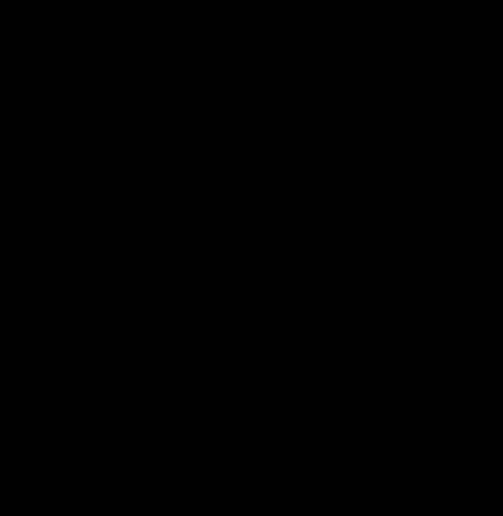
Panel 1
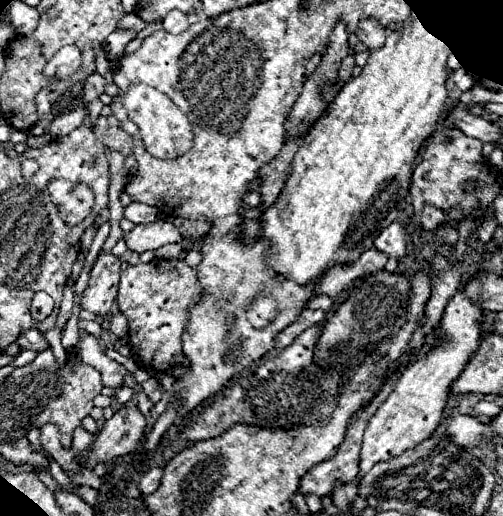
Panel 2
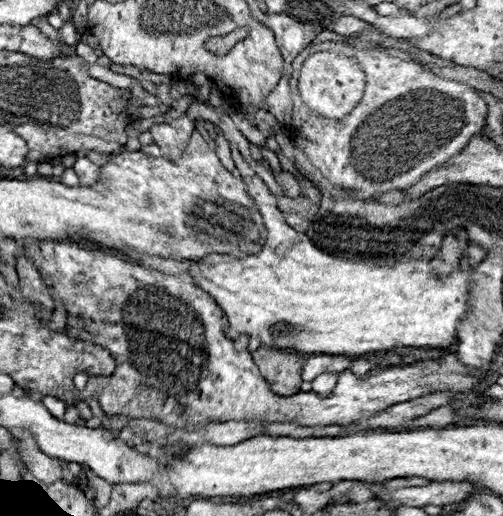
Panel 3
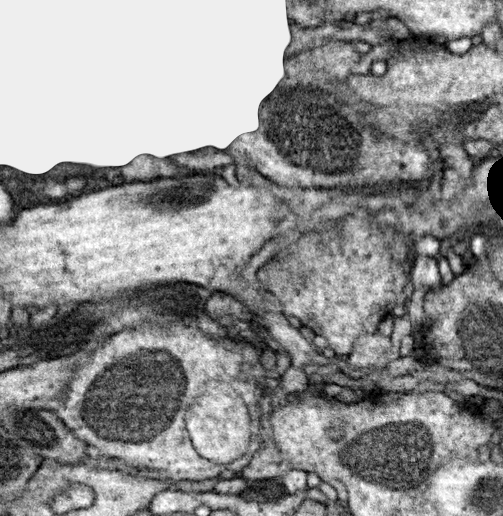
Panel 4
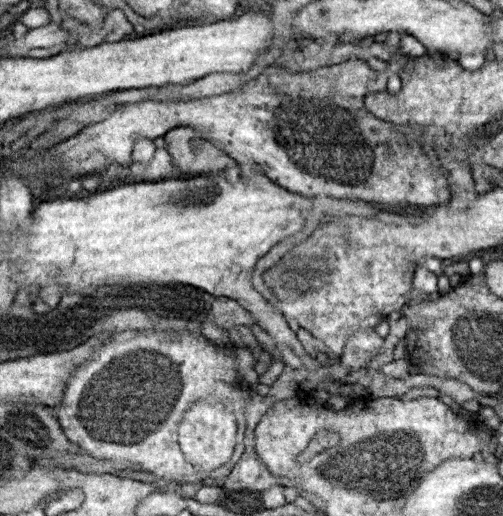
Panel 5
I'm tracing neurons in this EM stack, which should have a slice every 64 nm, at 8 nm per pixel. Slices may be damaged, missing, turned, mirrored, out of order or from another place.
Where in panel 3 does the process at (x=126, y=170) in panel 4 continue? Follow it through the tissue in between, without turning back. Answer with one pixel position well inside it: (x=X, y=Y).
(x=323, y=384)

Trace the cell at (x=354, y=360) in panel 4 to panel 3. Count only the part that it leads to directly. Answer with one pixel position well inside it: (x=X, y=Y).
(x=171, y=138)

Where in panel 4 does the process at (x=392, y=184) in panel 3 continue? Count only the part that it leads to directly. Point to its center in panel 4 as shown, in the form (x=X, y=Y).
(x=126, y=399)

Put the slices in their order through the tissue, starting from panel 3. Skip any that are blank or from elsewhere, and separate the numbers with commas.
3, 5, 4, 2

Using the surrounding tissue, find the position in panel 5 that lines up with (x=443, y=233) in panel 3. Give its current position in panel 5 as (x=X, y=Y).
(x=59, y=306)

